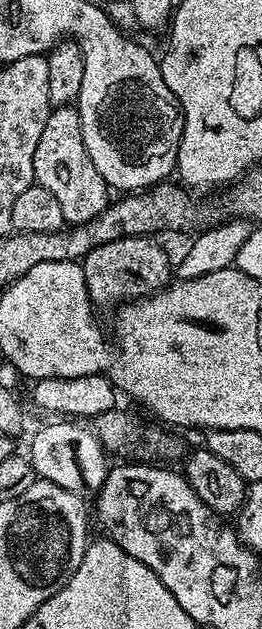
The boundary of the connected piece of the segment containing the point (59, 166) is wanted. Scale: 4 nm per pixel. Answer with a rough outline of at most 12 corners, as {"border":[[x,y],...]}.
{"border":[[55,107],[36,142],[34,178],[66,224],[111,203],[88,158],[77,107]]}

